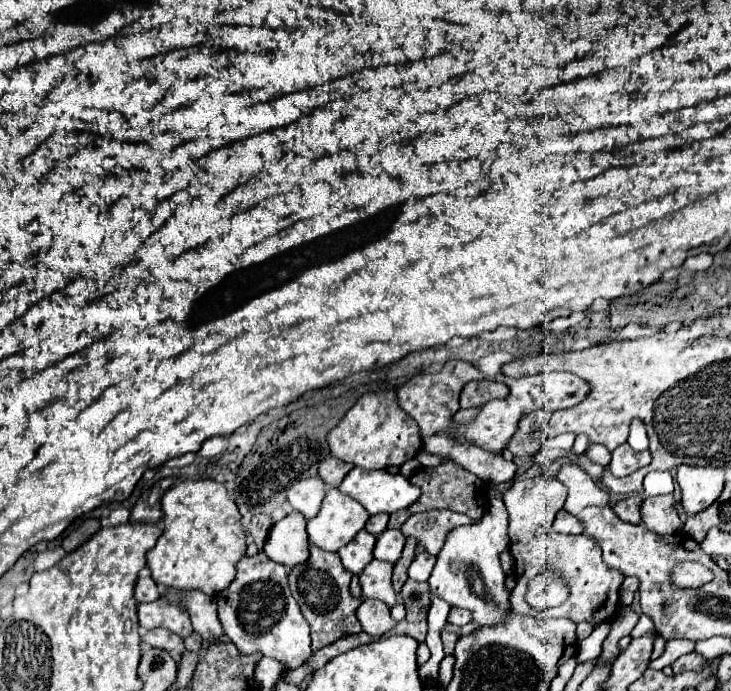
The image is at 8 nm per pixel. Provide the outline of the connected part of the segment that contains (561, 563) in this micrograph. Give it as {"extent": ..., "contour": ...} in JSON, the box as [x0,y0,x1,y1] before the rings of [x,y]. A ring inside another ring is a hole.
{"extent":[503,475,623,627],"contour":[[[545,475],[519,479],[515,485],[505,493],[503,501],[509,513],[509,539],[511,539],[511,555],[515,557],[517,567],[517,585],[511,593],[511,605],[517,613],[531,615],[531,617],[569,617],[573,621],[587,621],[593,627],[601,625],[603,621],[611,621],[611,617],[619,611],[619,587],[623,583],[623,575],[617,569],[603,565],[599,543],[587,535],[563,535],[553,529],[553,521],[557,511],[563,509],[567,497],[567,487]],[[543,571],[553,571],[567,579],[569,597],[563,605],[553,607],[553,611],[535,611],[527,601],[527,585],[533,577]],[[601,611],[601,621],[593,621],[595,615]]]}

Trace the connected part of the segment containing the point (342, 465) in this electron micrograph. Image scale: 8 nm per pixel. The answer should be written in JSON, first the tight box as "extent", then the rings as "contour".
{"extent":[319,457,353,487],"contour":[[[327,457],[321,465],[319,465],[319,477],[329,485],[329,487],[339,487],[341,481],[345,479],[345,475],[353,469],[351,463],[339,461],[335,457]]]}

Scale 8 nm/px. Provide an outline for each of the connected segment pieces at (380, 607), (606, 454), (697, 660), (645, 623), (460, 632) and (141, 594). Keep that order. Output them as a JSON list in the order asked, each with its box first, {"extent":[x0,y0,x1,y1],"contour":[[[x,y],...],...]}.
[{"extent":[357,599,397,637],"contour":[[[365,599],[361,603],[361,607],[357,609],[357,619],[363,631],[371,637],[381,637],[397,625],[397,621],[389,613],[389,607],[383,605],[383,601],[373,601],[373,599]]]},{"extent":[585,444,611,466],"contour":[[[601,444],[591,445],[585,454],[594,462],[603,466],[607,466],[611,461],[611,453]]]},{"extent":[671,653,705,673],"contour":[[[689,653],[689,655],[679,657],[679,659],[671,665],[671,669],[673,669],[673,673],[681,673],[681,671],[699,671],[699,669],[703,669],[703,663],[705,663],[703,655],[699,655],[699,653]]]},{"extent":[631,615,653,637],"contour":[[[641,615],[639,623],[635,625],[635,629],[631,631],[631,637],[641,637],[643,633],[649,633],[649,629],[653,631],[653,621],[647,615]]]},{"extent":[441,623,479,655],"contour":[[[447,623],[447,625],[441,629],[441,641],[443,641],[445,653],[451,655],[451,653],[453,653],[453,647],[455,647],[455,643],[457,643],[457,639],[463,637],[463,635],[473,633],[477,627],[479,627],[479,625],[475,625],[475,623],[467,623],[465,627],[455,627],[455,625],[449,625],[449,623]]]},{"extent":[135,577,161,603],"contour":[[[141,577],[137,581],[137,587],[135,587],[135,599],[139,603],[149,603],[149,601],[155,601],[159,599],[161,593],[157,589],[157,583],[151,579],[151,577]]]}]

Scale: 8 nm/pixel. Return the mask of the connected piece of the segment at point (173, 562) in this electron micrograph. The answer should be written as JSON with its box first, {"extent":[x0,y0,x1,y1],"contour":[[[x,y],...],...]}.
{"extent":[147,479,247,595],"contour":[[[201,479],[201,481],[183,481],[175,487],[171,487],[163,495],[163,535],[157,539],[155,547],[147,551],[147,565],[153,573],[153,579],[157,583],[163,583],[167,587],[191,591],[199,589],[207,595],[221,593],[231,585],[235,579],[235,565],[245,555],[247,549],[246,536],[241,528],[241,514],[237,511],[237,505],[229,499],[227,489],[223,483],[217,483],[213,479]]]}

